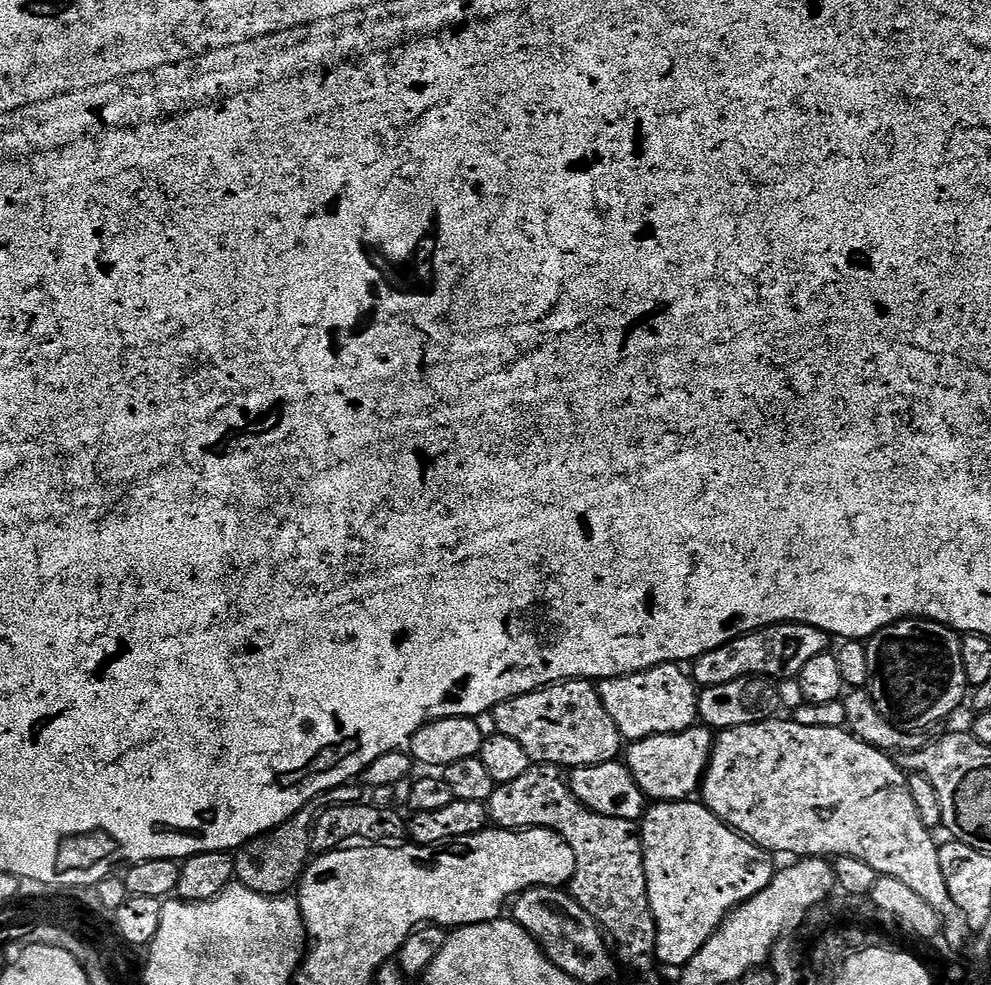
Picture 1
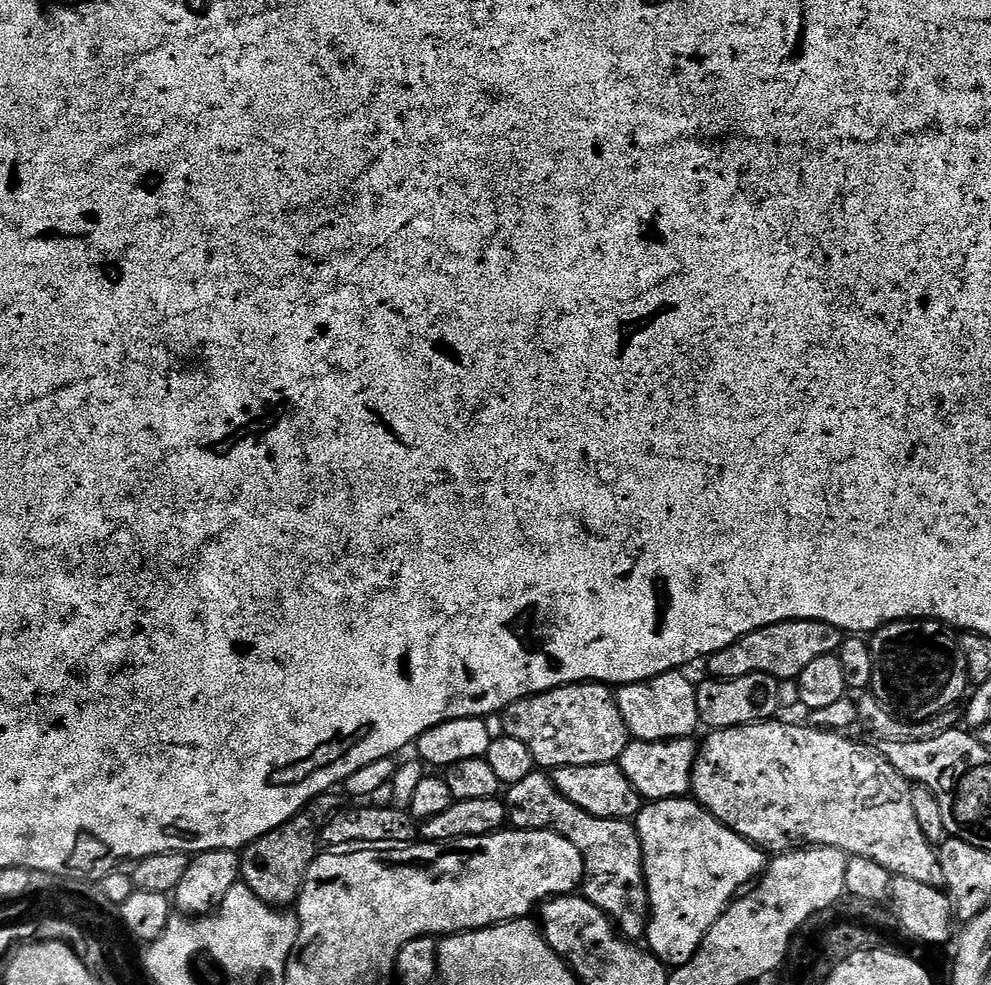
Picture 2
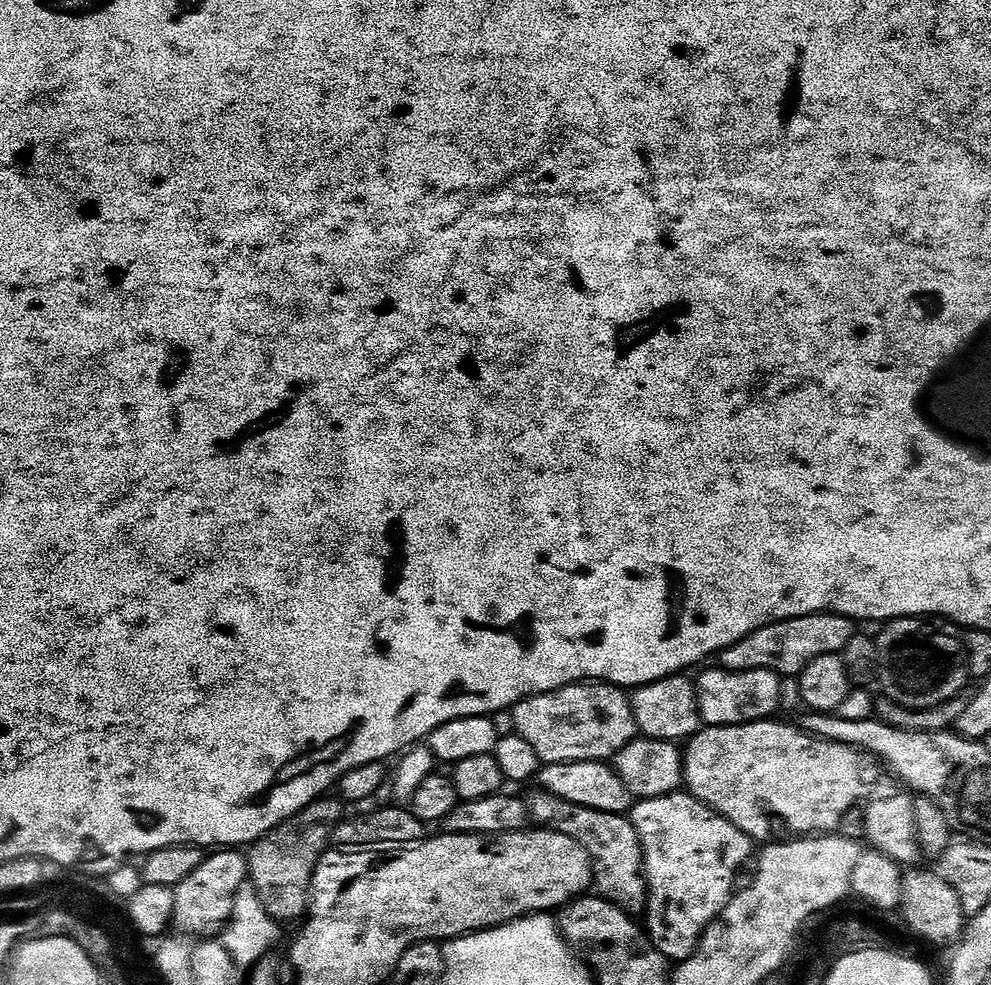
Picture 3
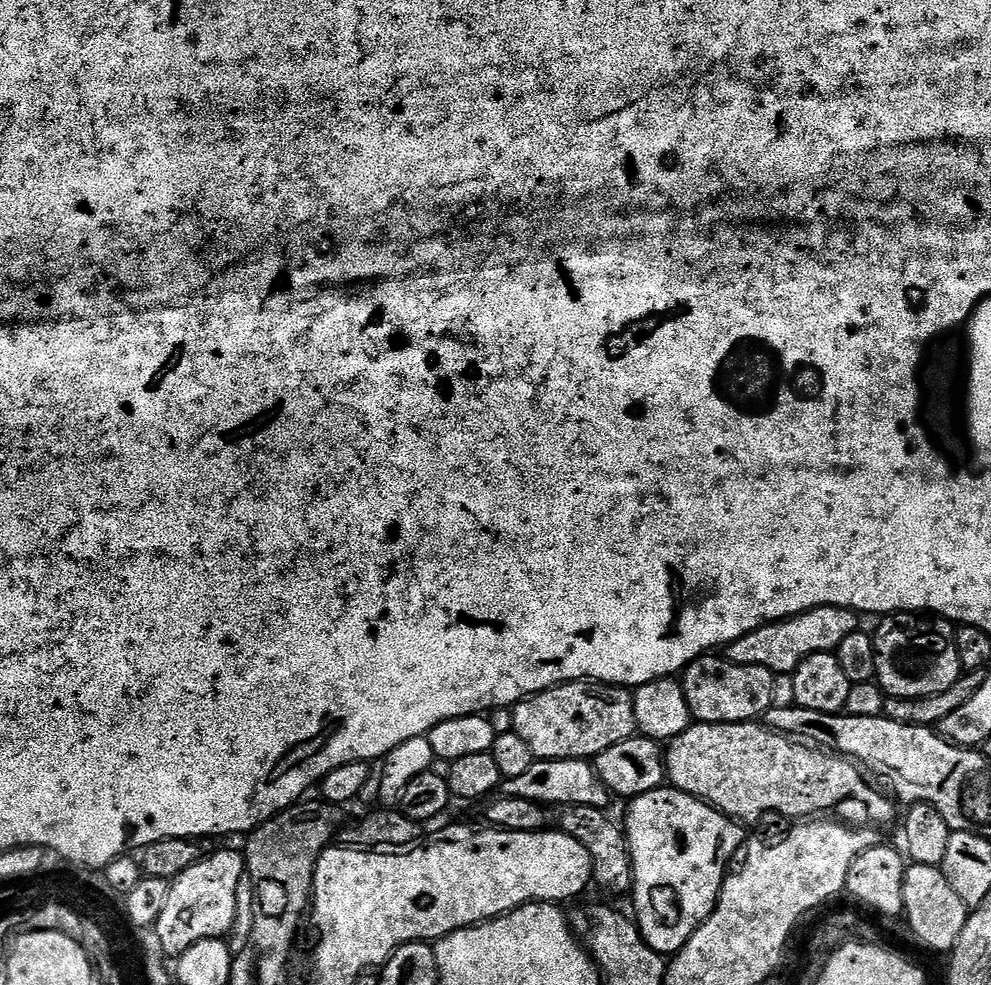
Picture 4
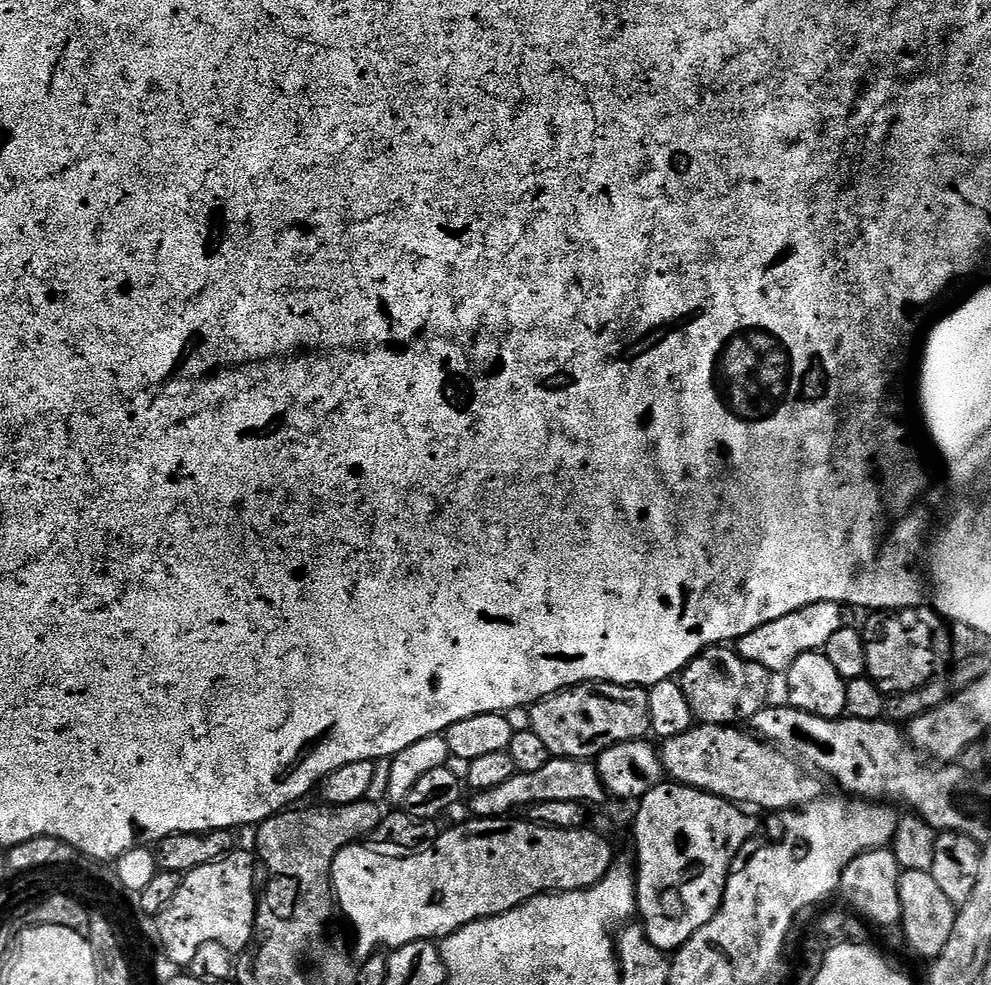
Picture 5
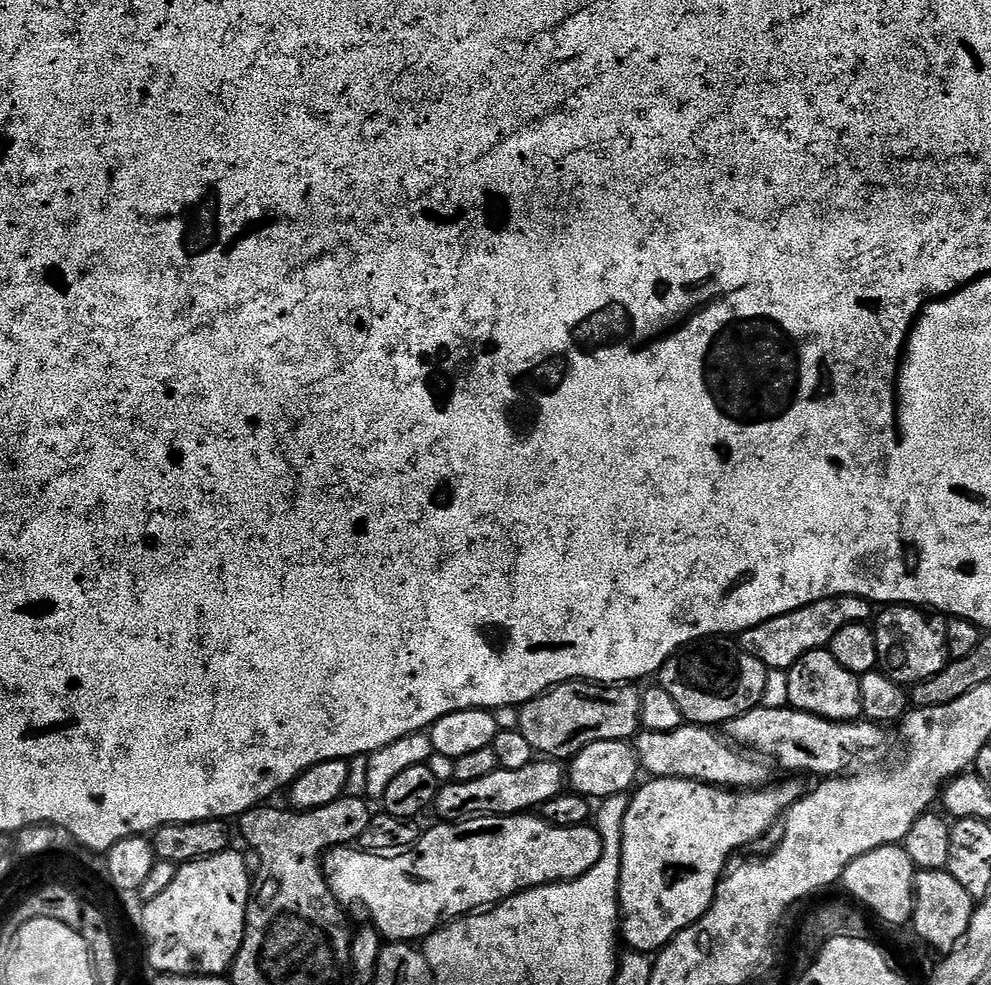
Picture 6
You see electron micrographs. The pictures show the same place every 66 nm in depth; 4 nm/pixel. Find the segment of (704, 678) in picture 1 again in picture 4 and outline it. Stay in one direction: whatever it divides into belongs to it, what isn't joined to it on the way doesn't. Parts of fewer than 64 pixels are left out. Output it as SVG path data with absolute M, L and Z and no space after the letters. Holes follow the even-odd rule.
M822 606L800 612L787 620L773 620L758 630L727 645L726 659L742 666L762 666L773 674L791 674L808 656L819 652L835 653L836 647L861 627L861 617L848 608Z

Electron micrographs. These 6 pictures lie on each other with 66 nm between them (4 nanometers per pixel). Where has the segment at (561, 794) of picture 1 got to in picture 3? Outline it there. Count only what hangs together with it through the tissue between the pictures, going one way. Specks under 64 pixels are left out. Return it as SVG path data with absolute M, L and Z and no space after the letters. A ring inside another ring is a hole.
M535 790L523 797L528 811L528 819L533 825L549 832L566 834L566 838L574 838L592 863L592 883L595 895L608 900L622 911L629 914L645 911L646 881L644 879L643 857L640 841L631 819L619 812L603 812L586 806L578 806L574 802L566 802L554 794L543 790Z

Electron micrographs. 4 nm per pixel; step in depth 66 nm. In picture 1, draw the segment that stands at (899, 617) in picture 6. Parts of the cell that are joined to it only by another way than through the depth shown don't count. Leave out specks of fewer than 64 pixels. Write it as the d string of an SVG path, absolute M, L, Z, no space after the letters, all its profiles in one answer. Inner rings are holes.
M909 618L907 620L898 620L896 623L881 628L867 641L868 657L870 658L870 678L866 691L872 695L872 700L878 706L882 713L891 724L896 724L899 728L905 730L932 730L935 724L940 724L960 703L964 700L964 695L969 695L970 685L966 678L966 669L962 667L962 646L960 645L962 636L956 629L948 627L946 624L940 624L937 620L921 620L919 618Z

